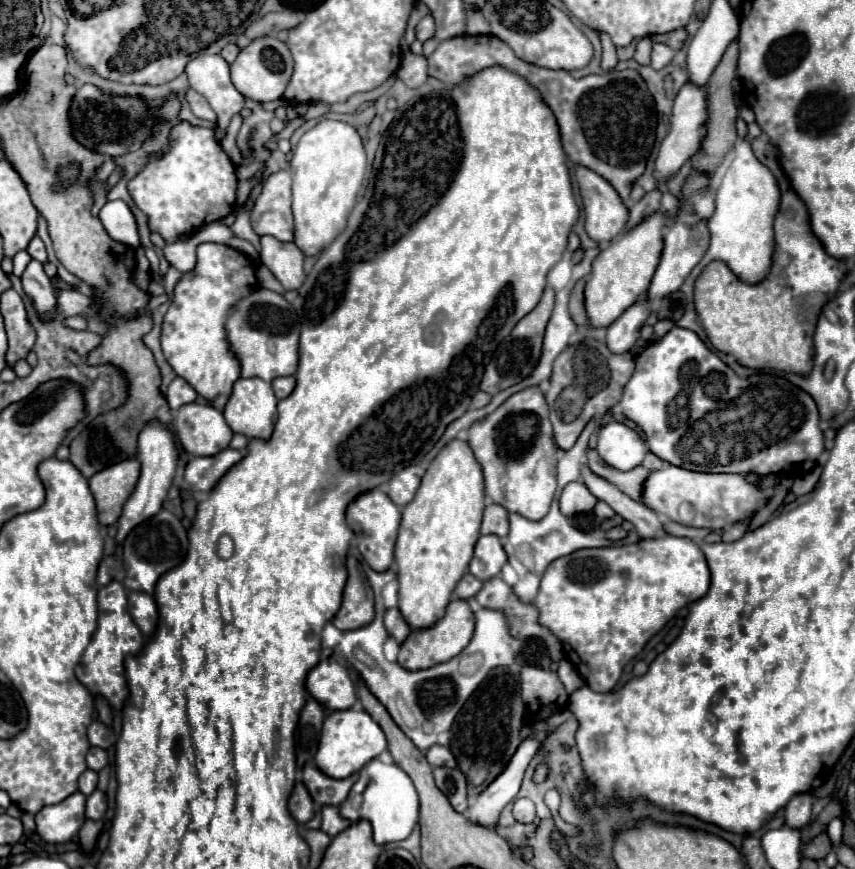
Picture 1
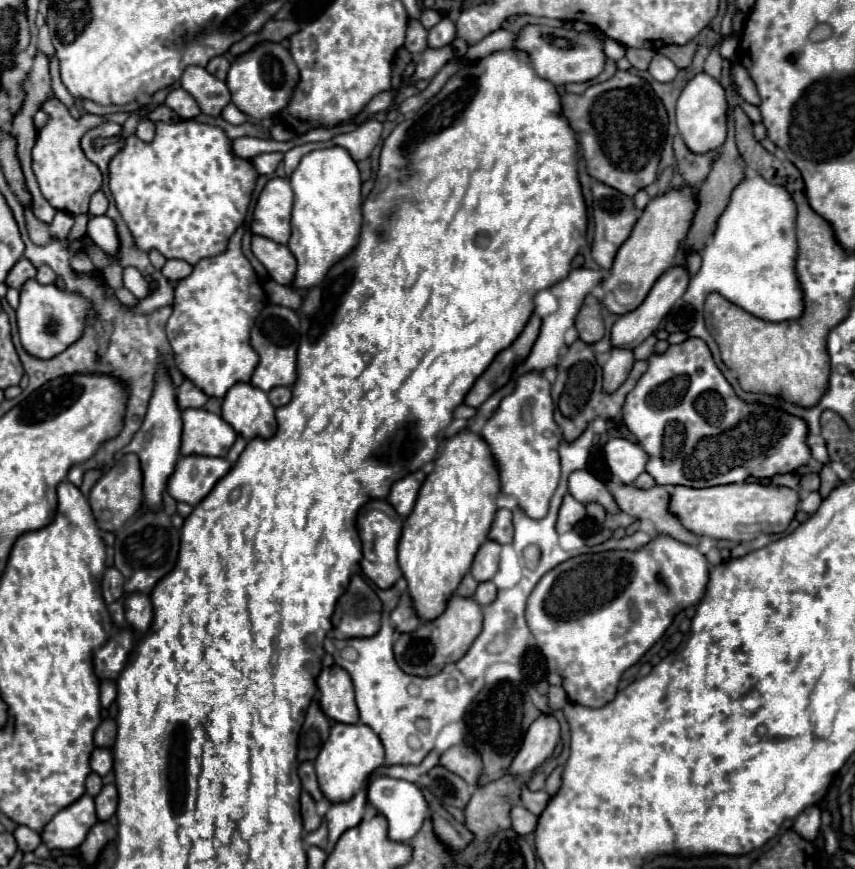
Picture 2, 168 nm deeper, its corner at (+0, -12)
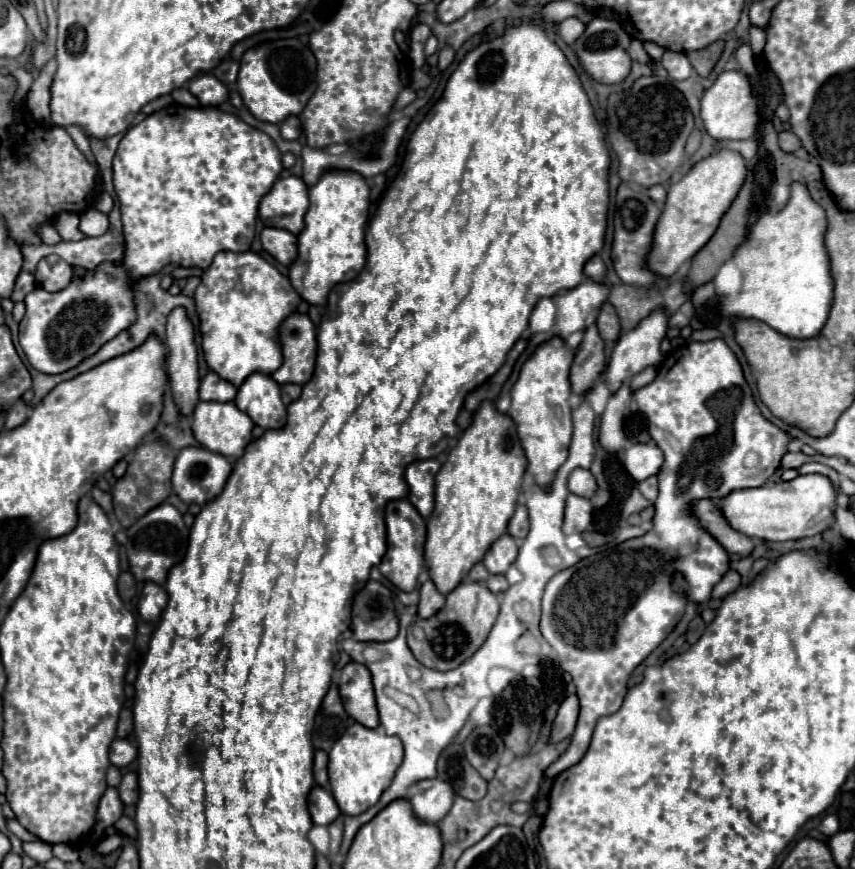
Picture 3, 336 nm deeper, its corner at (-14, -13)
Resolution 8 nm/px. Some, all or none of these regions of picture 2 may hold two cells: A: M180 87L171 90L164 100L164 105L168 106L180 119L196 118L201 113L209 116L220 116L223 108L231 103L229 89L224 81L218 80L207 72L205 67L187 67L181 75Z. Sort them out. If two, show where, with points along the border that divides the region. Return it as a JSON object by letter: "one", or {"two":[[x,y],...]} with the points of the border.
{"A":{"two":[[179,87],[182,87],[187,92],[202,112]]}}

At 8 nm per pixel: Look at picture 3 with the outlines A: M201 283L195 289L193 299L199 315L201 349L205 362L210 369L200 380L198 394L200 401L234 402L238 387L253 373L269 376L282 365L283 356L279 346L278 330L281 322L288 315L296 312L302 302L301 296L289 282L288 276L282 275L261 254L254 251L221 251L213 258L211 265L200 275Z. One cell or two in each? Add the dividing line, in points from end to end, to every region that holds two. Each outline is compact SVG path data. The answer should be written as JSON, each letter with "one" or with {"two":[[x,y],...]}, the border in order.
{"A":{"two":[[210,370],[213,370],[237,388]]}}

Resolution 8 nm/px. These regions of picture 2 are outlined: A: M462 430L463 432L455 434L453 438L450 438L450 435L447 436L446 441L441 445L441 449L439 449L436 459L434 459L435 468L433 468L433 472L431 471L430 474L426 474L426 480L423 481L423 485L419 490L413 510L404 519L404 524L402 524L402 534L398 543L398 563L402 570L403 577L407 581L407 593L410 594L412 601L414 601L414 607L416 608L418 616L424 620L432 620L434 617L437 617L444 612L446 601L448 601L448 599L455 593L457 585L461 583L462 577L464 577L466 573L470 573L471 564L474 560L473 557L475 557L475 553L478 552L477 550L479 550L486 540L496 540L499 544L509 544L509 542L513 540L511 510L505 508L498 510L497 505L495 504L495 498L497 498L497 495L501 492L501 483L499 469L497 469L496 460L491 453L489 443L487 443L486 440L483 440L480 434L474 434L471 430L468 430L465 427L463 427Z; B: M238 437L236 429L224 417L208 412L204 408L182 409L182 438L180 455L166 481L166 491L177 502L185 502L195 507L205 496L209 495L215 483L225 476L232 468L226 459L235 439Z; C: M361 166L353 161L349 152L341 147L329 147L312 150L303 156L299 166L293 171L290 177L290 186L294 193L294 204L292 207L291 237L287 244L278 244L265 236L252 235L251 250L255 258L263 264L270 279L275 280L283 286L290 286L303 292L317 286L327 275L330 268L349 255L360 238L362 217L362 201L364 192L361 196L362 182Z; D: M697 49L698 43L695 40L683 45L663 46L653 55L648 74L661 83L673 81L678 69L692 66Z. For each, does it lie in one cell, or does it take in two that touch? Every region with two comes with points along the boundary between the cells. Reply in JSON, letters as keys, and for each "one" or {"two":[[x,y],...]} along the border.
{"A":{"two":[[497,509],[487,532],[488,538]]},"B":{"two":[[180,455],[189,455],[196,452],[225,459]]},"C":{"two":[[286,244],[296,262],[295,271],[290,282],[291,286]]},"D":{"two":[[658,51],[666,55],[677,69]]}}

